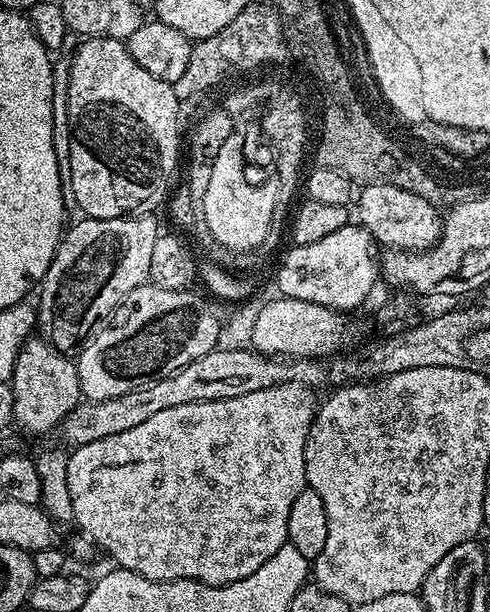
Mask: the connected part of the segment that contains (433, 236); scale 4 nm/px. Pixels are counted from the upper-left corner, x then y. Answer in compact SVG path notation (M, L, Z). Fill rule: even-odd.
M367 184L356 193L356 204L355 216L360 227L367 229L378 245L385 244L381 246L388 249L429 250L441 238L442 213L427 198L411 194L411 190L399 190L399 186L390 184Z

